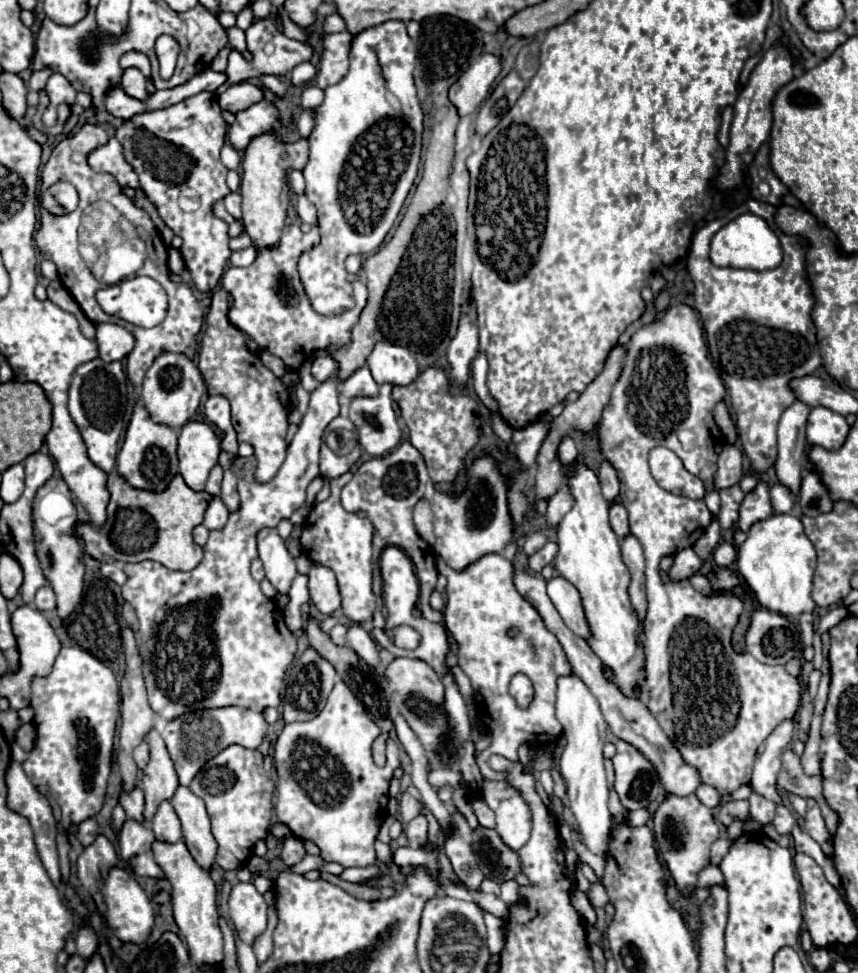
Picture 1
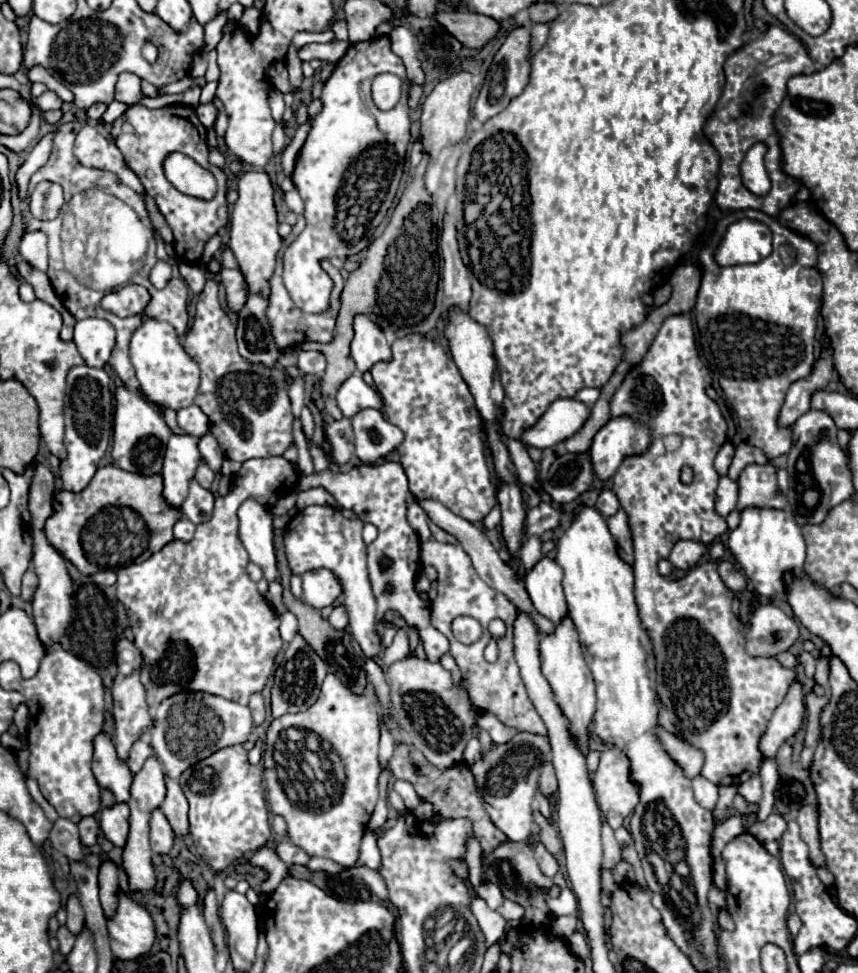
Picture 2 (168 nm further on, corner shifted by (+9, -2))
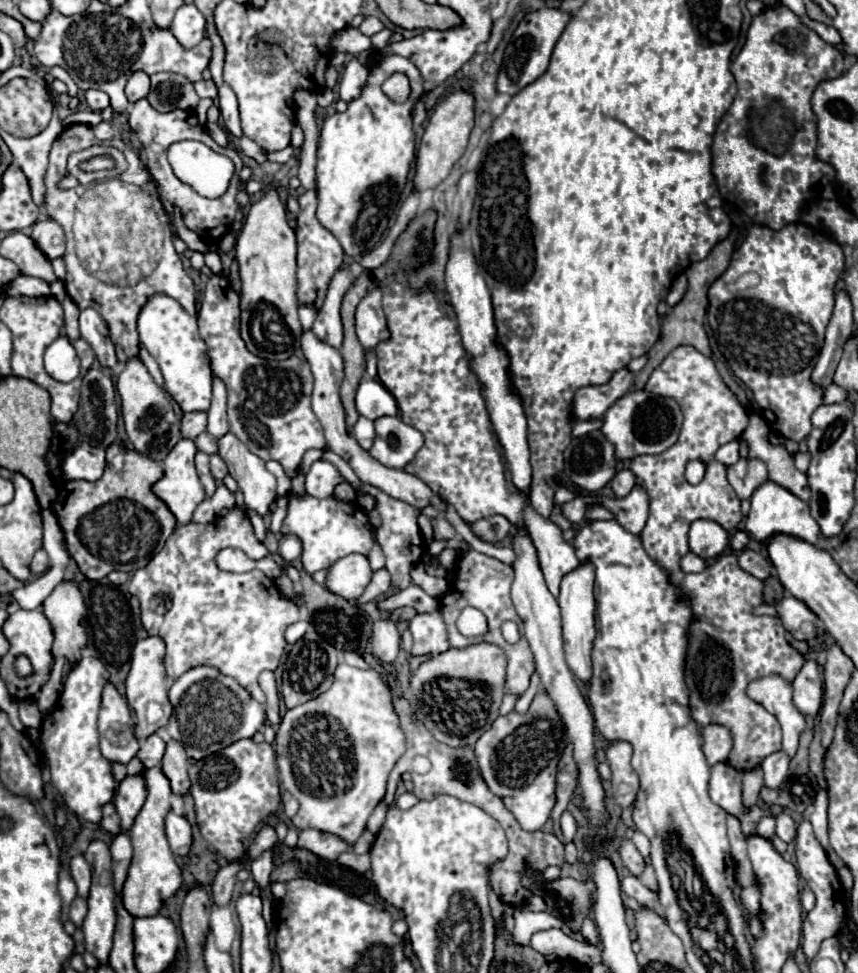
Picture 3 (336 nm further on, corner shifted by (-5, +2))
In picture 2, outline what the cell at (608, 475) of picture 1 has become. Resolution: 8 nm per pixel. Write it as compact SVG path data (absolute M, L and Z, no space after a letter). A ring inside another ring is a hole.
M630 417L610 419L594 437L590 455L598 481L608 481L622 459L646 451L650 445L648 427Z

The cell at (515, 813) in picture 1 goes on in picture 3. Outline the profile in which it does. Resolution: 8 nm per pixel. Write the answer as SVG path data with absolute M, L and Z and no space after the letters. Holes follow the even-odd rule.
M540 691L526 713L510 711L508 715L500 715L474 745L484 781L504 801L524 831L538 831L550 819L556 803L556 765L566 743L562 719L548 693Z

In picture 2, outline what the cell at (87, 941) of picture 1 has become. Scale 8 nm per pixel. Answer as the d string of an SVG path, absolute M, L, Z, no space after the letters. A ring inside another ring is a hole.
M70 897L70 899L68 899L66 911L68 911L68 923L66 923L66 927L68 927L74 935L80 935L82 929L84 929L84 911L82 911L82 907L80 907L78 897Z

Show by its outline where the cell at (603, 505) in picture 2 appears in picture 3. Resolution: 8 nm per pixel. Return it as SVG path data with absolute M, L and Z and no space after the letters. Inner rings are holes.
M630 469L618 471L612 479L612 491L616 497L626 497L634 485L636 485L636 477L634 473L630 473Z

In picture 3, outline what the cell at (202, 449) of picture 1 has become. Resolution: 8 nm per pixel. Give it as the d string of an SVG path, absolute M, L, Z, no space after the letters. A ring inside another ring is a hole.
M180 439L174 449L166 455L164 461L164 475L162 479L158 479L152 485L152 491L156 493L156 497L160 497L166 507L170 509L170 513L176 517L178 525L186 525L192 521L192 513L194 509L206 499L206 493L202 489L202 483L198 481L198 473L194 469L194 455L196 455L196 445L190 439Z

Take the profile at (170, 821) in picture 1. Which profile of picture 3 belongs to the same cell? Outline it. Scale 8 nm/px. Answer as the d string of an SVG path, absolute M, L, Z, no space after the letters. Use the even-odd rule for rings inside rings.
M174 811L166 815L166 837L176 855L188 855L192 845L192 827L182 815L176 815Z

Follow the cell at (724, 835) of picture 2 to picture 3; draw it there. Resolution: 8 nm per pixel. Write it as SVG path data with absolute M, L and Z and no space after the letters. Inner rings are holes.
M750 769L744 773L744 803L754 805L758 801L758 793L762 789L762 769Z

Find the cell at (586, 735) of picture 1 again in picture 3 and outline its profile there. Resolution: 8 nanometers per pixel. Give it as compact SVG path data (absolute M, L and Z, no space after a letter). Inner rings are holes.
M582 561L578 569L566 573L560 583L560 595L558 595L558 605L562 611L562 635L564 635L564 653L570 671L582 679L584 683L590 681L592 675L592 661L590 661L590 651L592 651L592 641L596 635L594 629L594 565L590 561Z

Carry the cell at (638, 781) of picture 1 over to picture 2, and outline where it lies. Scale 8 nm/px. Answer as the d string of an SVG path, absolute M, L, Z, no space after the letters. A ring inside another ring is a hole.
M616 747L602 751L600 765L592 775L598 807L612 829L622 827L624 819L640 801L640 785L630 781L628 757Z

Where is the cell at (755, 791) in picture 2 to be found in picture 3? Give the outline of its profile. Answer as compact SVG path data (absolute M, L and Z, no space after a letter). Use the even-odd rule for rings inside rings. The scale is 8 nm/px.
M782 751L772 753L770 757L766 757L762 761L764 785L770 787L770 789L780 787L782 781L788 777L788 763L790 763L790 757L786 757L786 753L782 753Z

